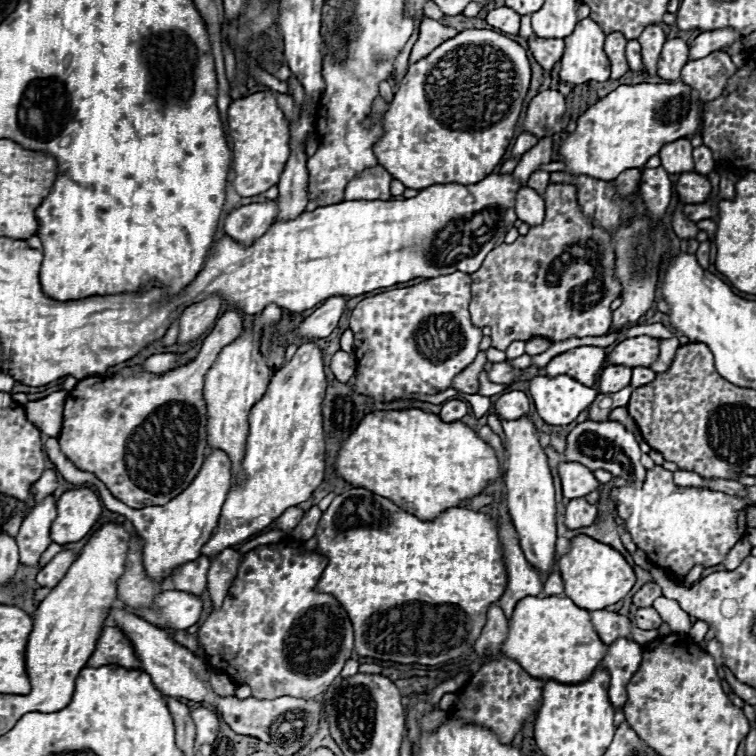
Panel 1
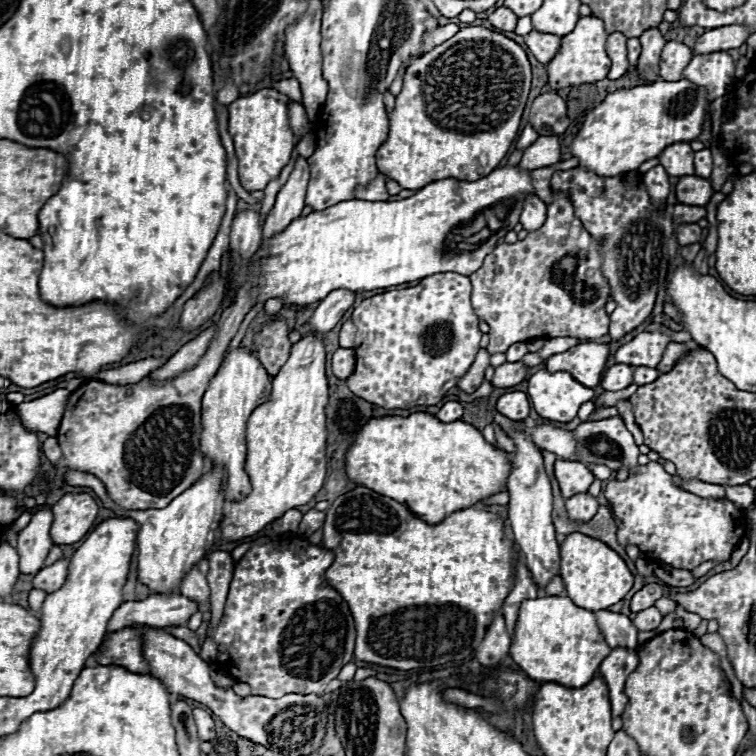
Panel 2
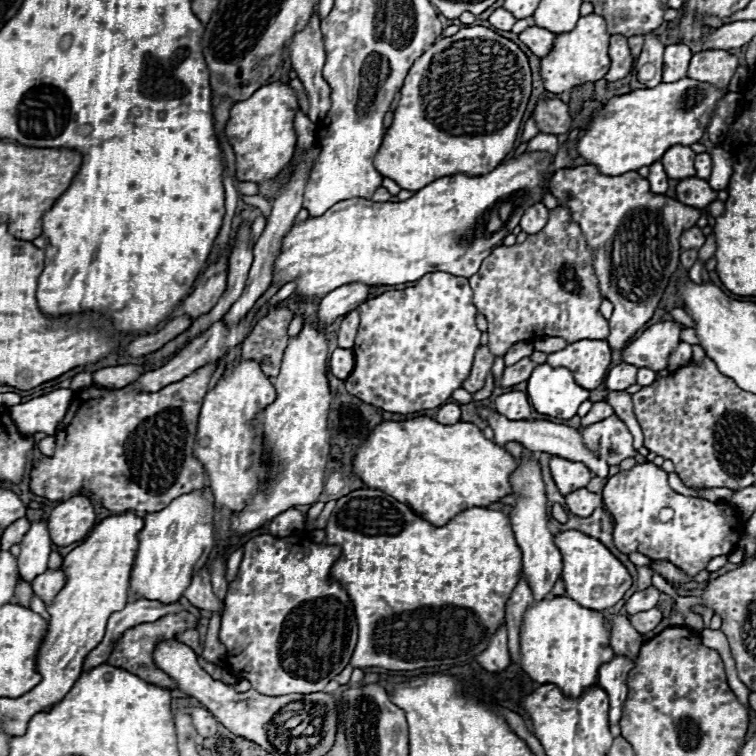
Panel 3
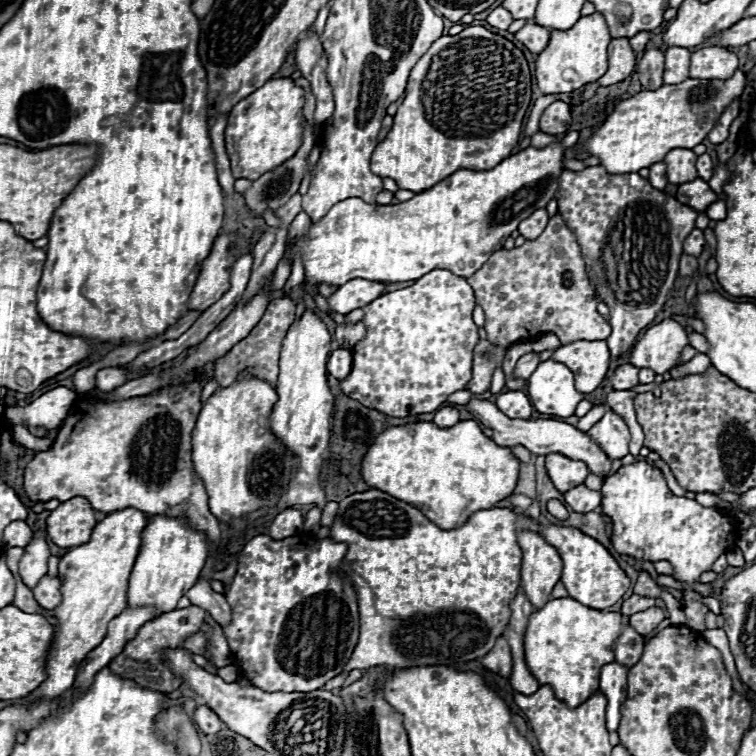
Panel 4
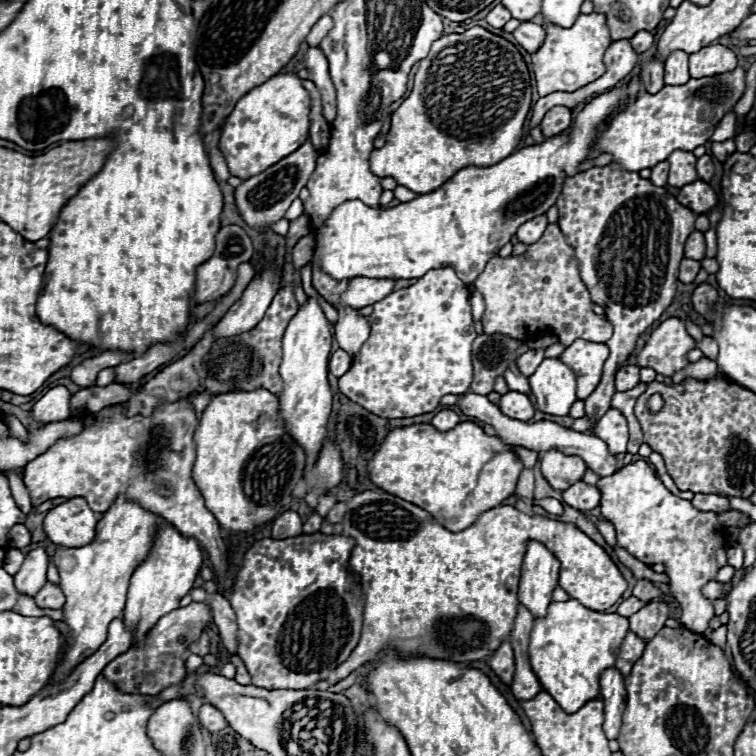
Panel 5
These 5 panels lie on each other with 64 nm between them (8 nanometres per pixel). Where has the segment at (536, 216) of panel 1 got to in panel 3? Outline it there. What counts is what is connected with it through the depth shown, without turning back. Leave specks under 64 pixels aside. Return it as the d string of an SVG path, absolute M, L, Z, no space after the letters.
M538 202L526 210L526 214L520 220L520 228L526 234L534 234L546 226L546 220L548 220L548 208L542 202Z

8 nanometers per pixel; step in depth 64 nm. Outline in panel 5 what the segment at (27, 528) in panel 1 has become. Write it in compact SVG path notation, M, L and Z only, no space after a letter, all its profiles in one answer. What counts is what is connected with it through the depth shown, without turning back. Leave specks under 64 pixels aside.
M44 548L30 550L24 558L24 564L14 576L16 590L26 596L36 596L42 584L46 584L46 568L48 568L48 554Z

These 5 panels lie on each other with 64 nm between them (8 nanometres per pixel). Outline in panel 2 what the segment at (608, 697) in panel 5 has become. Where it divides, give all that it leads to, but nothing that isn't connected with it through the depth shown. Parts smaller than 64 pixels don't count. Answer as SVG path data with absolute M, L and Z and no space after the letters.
M614 648L610 656L600 664L600 676L608 684L612 716L620 716L628 702L624 694L624 682L628 674L632 674L638 666L638 652L630 652L626 648Z

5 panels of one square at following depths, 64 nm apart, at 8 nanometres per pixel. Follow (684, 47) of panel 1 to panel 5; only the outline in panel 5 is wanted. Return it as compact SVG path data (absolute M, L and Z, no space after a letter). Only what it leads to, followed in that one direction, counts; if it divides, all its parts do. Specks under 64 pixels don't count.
M678 50L678 52L672 52L668 56L668 60L664 62L666 66L666 72L664 72L664 82L668 86L680 86L680 84L686 84L690 80L690 74L688 74L688 54Z

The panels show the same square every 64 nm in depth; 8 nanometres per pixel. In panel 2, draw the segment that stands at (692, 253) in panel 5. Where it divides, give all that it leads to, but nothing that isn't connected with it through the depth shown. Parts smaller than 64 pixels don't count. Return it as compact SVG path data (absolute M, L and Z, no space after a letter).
M682 224L678 228L678 242L680 242L680 246L698 244L700 242L700 232L702 232L702 228L698 224Z

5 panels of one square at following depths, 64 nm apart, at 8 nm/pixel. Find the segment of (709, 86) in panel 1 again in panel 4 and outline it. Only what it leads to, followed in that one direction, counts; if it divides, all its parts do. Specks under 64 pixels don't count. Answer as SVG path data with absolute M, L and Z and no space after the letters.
M710 46L692 52L690 64L690 78L704 78L704 80L726 80L738 68L738 58L734 52L722 46Z

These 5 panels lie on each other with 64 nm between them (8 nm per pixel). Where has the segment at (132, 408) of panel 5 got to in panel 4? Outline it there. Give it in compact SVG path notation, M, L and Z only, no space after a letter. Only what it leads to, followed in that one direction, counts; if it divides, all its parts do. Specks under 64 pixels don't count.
M288 294L274 298L268 304L266 314L262 316L262 320L254 326L254 330L246 338L242 338L238 344L234 344L234 348L230 348L230 352L226 352L226 356L220 356L218 360L206 362L200 368L194 368L194 370L190 370L186 374L180 374L172 382L168 382L164 388L186 384L186 382L194 382L194 380L202 380L202 382L216 380L218 382L218 388L226 388L226 386L234 384L234 380L238 380L238 376L244 370L248 370L254 378L264 380L266 384L270 384L272 388L276 388L276 384L278 384L278 358L280 358L282 340L286 336L286 330L294 322L294 318L296 318L296 304L292 302L292 298Z

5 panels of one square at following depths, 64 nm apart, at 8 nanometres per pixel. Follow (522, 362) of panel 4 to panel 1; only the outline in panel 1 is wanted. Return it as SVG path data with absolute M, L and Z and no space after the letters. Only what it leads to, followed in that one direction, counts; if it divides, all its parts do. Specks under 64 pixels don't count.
M506 362L494 364L492 370L488 372L490 382L494 382L494 384L506 384L506 386L514 384L518 380L518 376L520 376L520 370L514 368L514 366L510 366L510 364L506 364Z

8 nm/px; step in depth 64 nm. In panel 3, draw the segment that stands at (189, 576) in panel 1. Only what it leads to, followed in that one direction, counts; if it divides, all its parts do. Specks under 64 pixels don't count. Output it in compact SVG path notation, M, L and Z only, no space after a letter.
M202 568L200 572L194 574L192 584L186 588L184 596L192 602L192 606L196 606L200 610L224 614L224 602L214 596L212 586L210 586L210 574L206 572L206 568Z

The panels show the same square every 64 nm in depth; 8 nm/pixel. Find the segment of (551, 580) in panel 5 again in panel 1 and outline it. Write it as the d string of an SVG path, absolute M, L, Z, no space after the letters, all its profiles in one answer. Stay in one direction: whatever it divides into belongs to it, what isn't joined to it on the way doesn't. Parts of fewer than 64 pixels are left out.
M498 416L508 438L508 466L504 474L506 494L508 494L508 514L518 534L520 548L526 560L546 578L554 564L556 554L556 502L554 502L554 484L548 468L548 458L544 448L538 444L538 430L528 416L518 420L504 420Z

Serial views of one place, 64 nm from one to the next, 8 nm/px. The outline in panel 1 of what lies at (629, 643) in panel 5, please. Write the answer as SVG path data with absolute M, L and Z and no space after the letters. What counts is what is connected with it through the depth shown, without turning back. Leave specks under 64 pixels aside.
M594 610L594 612L590 612L590 616L592 616L592 624L604 644L612 644L618 638L632 640L632 622L626 616L608 612L608 610Z

